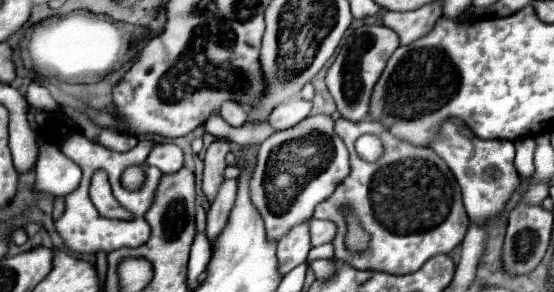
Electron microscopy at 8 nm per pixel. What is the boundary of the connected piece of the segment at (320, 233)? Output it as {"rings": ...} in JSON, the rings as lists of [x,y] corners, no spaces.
{"rings":[[[316,218],[310,220],[310,242],[312,242],[312,246],[320,246],[320,244],[330,242],[334,232],[336,232],[336,226],[332,222],[316,220]]]}

